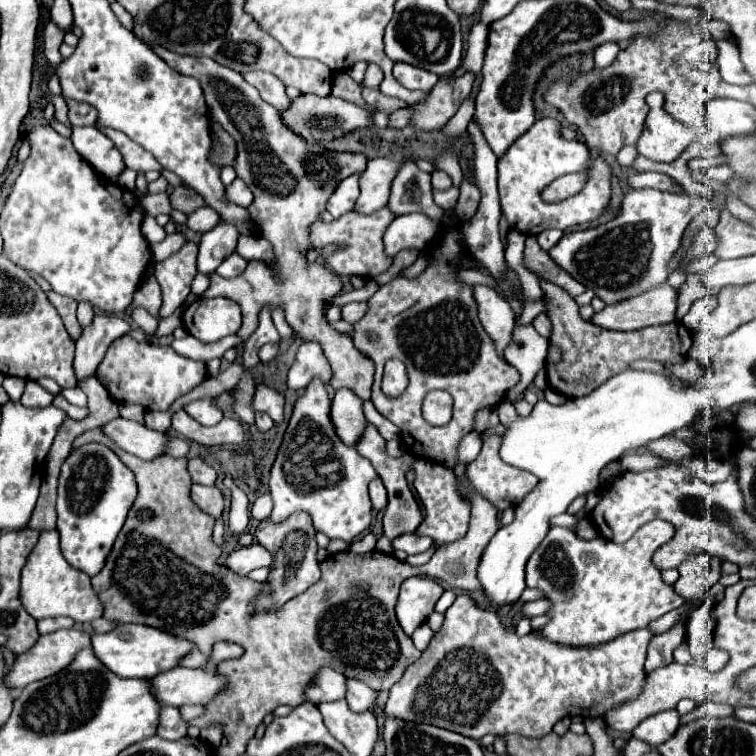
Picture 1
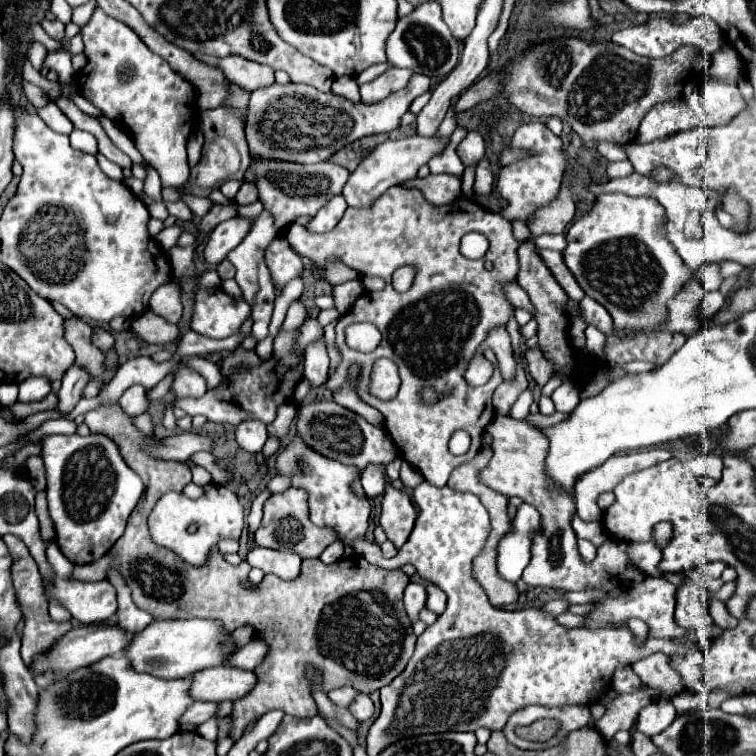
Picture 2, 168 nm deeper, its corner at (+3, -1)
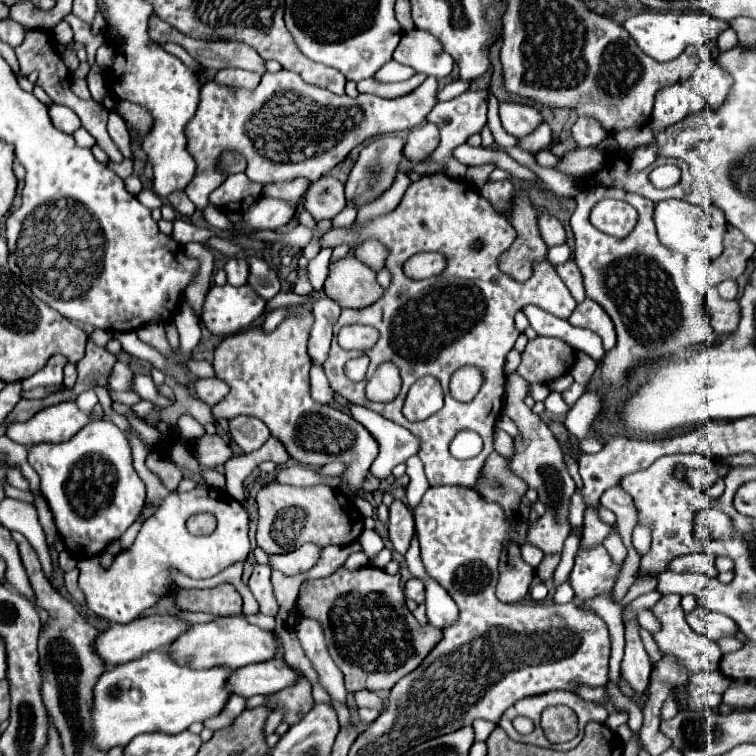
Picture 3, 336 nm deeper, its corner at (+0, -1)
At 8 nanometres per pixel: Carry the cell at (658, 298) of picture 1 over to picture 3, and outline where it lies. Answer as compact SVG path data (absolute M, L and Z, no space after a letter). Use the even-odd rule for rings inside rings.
M715 287L707 295L707 309L709 309L709 323L715 335L733 333L739 323L739 303L725 301L717 295Z

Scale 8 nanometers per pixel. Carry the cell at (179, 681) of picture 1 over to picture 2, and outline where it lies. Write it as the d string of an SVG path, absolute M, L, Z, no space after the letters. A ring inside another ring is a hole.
M210 667L208 671L192 675L190 679L196 699L216 703L220 703L222 699L240 699L224 695L248 695L258 683L258 677L252 671L238 667Z

